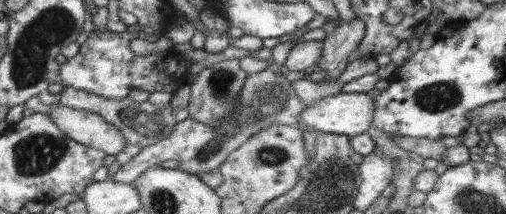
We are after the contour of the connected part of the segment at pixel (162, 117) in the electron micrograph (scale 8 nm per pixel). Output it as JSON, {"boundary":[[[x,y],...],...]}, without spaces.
{"boundary":[[[63,86],[61,90],[60,100],[57,102],[73,109],[87,110],[96,113],[111,125],[115,126],[117,131],[123,136],[125,145],[139,145],[139,147],[149,147],[163,137],[169,136],[176,124],[174,113],[171,106],[159,106],[149,103],[147,100],[143,102],[135,102],[129,96],[122,97],[121,99],[107,99],[88,91],[78,90],[69,86]]]}

